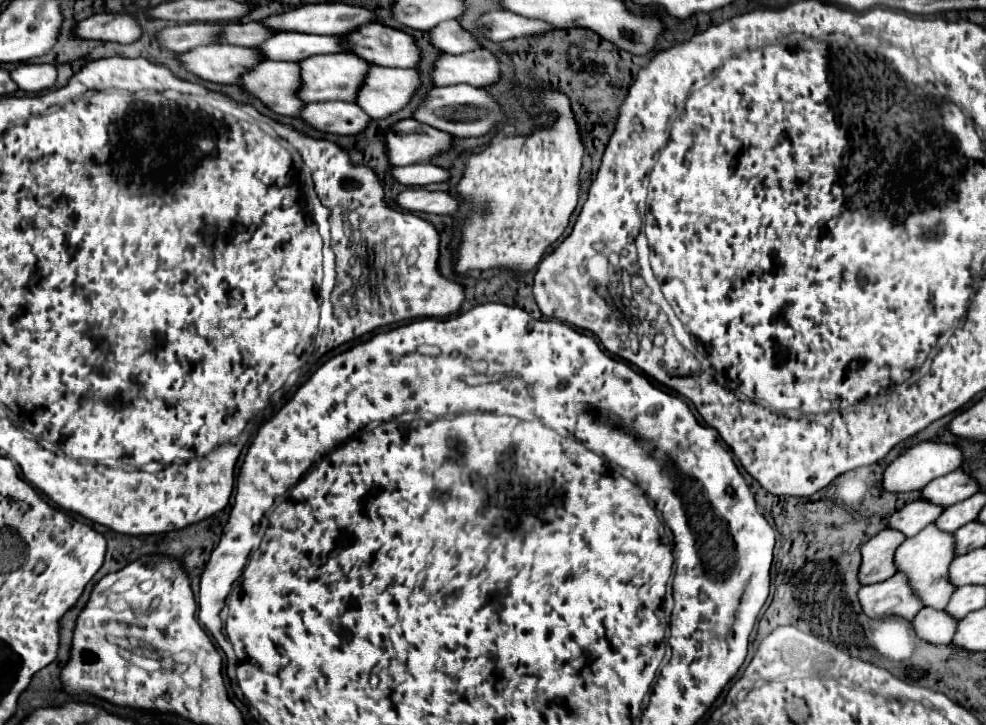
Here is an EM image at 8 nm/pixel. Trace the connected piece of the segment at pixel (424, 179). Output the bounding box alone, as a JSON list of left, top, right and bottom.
[391,164,451,186]

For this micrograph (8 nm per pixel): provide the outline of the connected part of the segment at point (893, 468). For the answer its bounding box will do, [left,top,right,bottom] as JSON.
[883,442,963,492]

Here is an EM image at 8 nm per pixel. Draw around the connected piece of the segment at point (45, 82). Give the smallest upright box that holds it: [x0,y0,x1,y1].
[11,62,57,92]

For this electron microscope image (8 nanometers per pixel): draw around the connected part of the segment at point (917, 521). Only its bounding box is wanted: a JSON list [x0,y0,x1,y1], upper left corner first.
[889,500,943,538]

